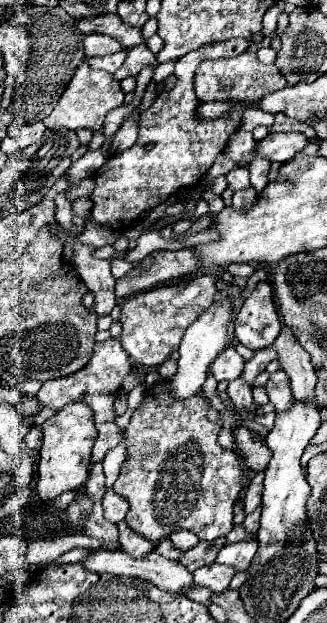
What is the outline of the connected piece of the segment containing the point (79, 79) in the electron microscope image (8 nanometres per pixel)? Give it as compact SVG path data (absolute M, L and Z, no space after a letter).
M82 62L76 68L72 80L68 82L56 108L42 122L46 128L68 128L68 130L90 128L94 132L102 128L104 116L122 104L124 104L124 92L120 88L120 82L116 82L116 78L110 72L92 70L86 62Z

